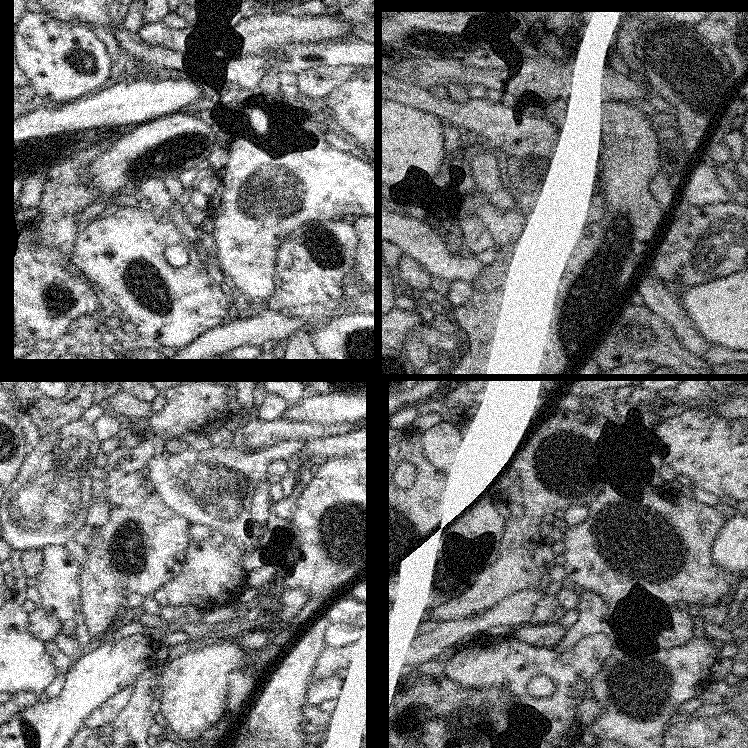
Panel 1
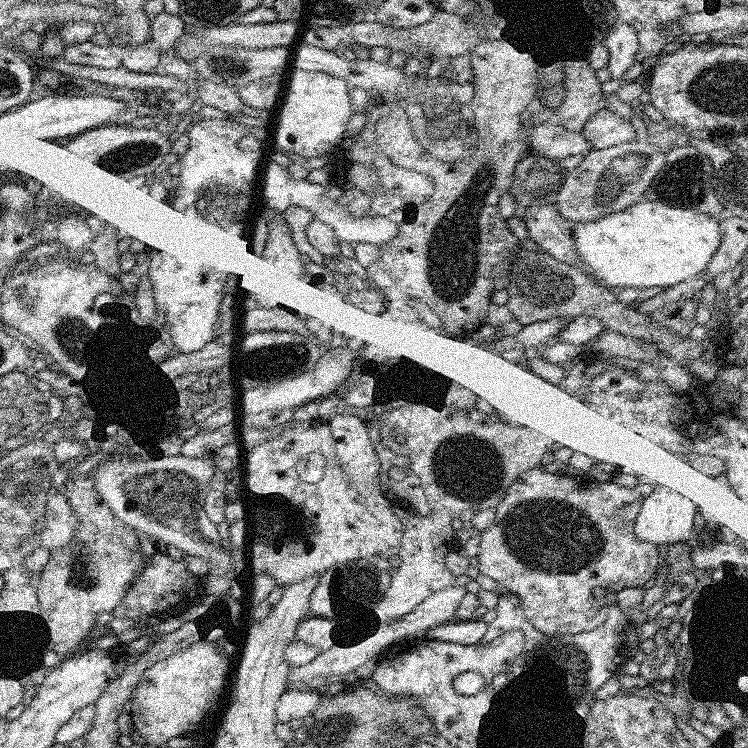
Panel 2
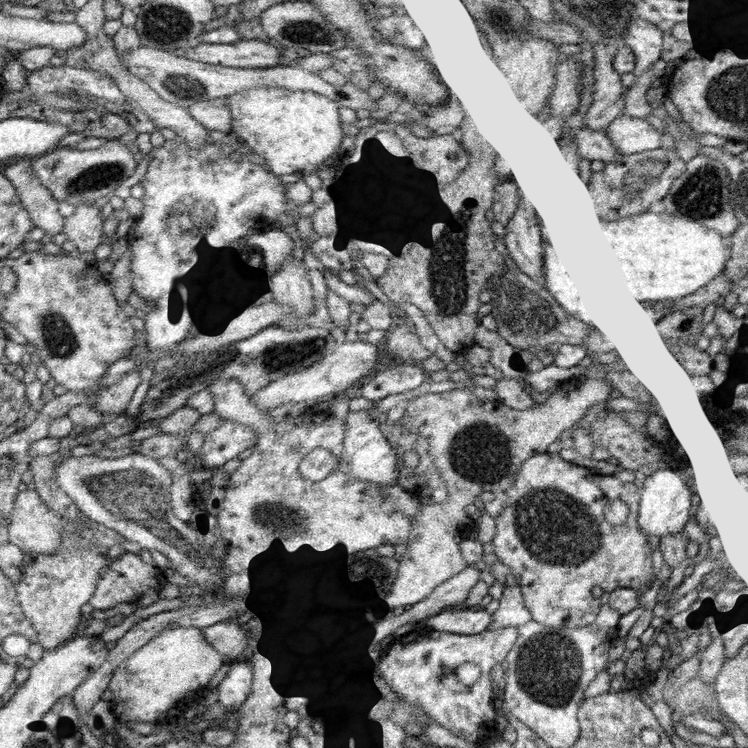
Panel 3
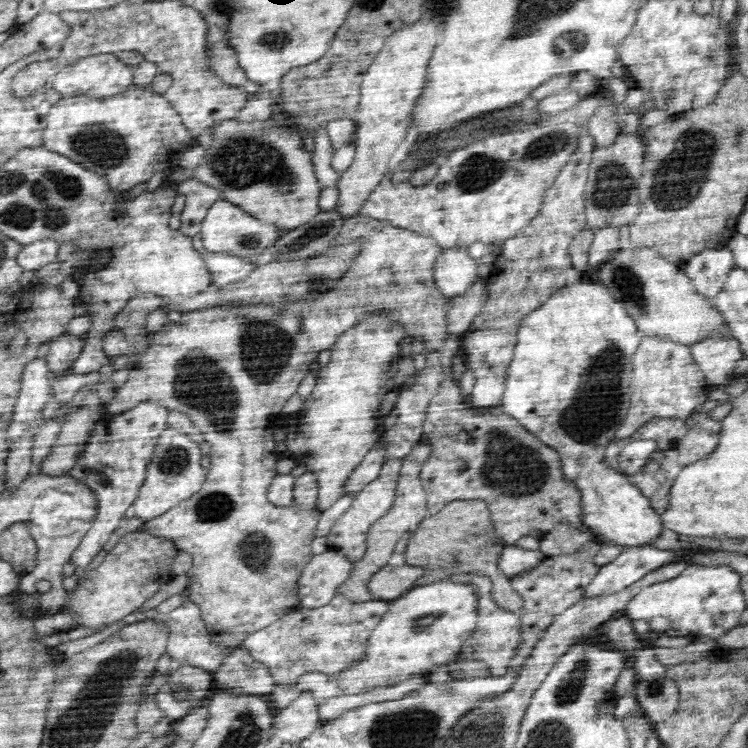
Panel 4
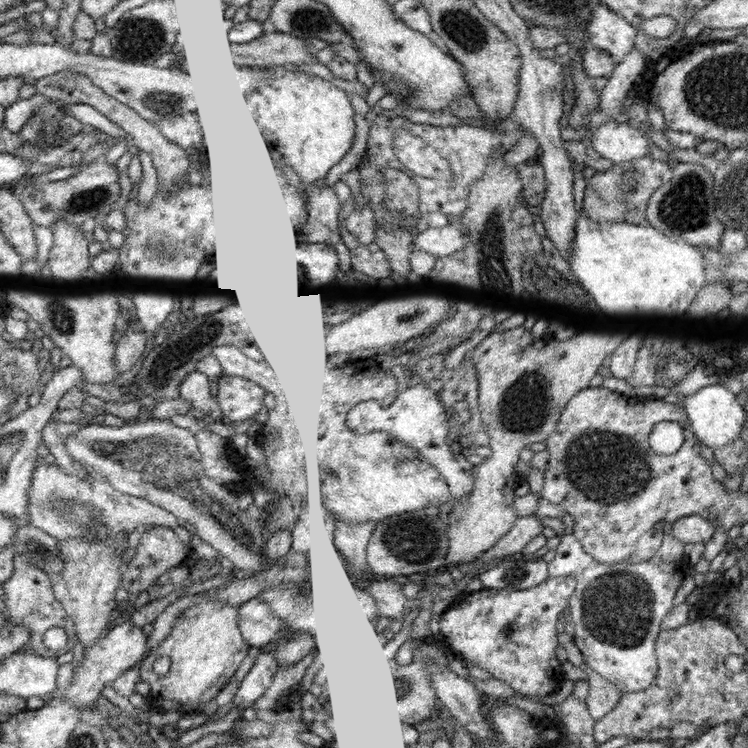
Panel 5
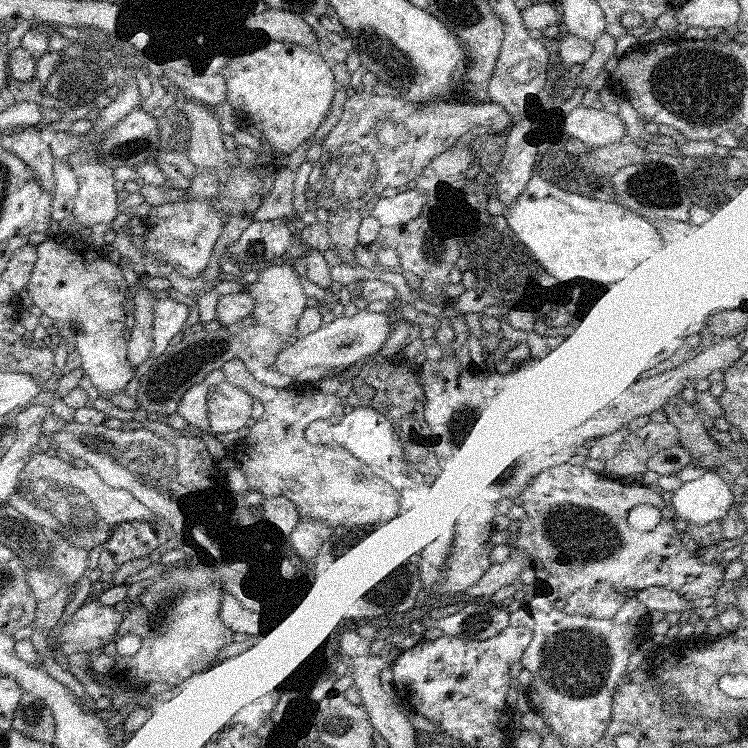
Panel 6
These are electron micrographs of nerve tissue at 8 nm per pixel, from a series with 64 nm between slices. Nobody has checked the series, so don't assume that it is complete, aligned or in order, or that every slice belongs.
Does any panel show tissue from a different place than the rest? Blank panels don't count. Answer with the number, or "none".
4

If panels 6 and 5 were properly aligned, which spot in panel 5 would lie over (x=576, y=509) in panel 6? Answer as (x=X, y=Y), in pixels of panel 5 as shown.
(x=599, y=441)

